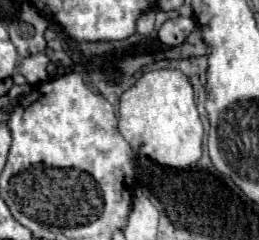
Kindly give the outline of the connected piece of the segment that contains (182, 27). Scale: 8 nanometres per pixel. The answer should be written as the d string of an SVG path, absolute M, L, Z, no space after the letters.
M174 17L164 21L164 25L158 31L158 37L164 45L168 47L176 47L182 45L184 39L190 35L190 31L194 29L194 21L186 19L186 17Z

